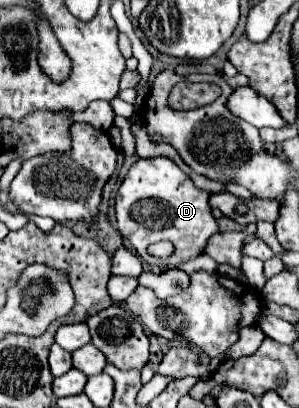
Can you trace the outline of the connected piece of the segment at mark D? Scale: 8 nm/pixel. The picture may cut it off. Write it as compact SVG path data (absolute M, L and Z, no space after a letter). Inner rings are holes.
M139 158L135 164L131 164L125 180L119 186L115 200L117 228L147 264L177 270L183 262L203 254L209 238L219 232L219 224L211 214L209 196L211 192L197 188L171 158ZM143 204L149 204L149 208L143 208ZM159 240L173 242L175 254L169 260L159 260L147 254L147 246Z

